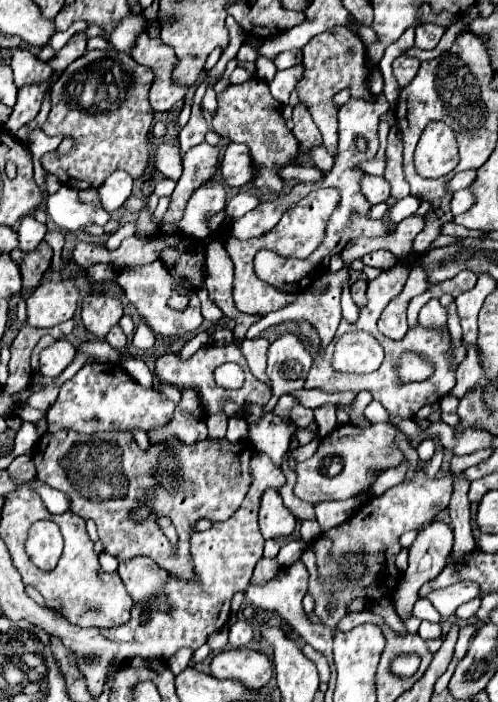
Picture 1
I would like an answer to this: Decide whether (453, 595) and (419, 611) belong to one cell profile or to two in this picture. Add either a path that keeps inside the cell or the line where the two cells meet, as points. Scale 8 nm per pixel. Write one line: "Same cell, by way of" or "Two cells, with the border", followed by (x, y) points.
Two cells, with the border (427, 597), (427, 601), (430, 601), (431, 605), (434, 605), (434, 608), (438, 610), (438, 612), (443, 617)

